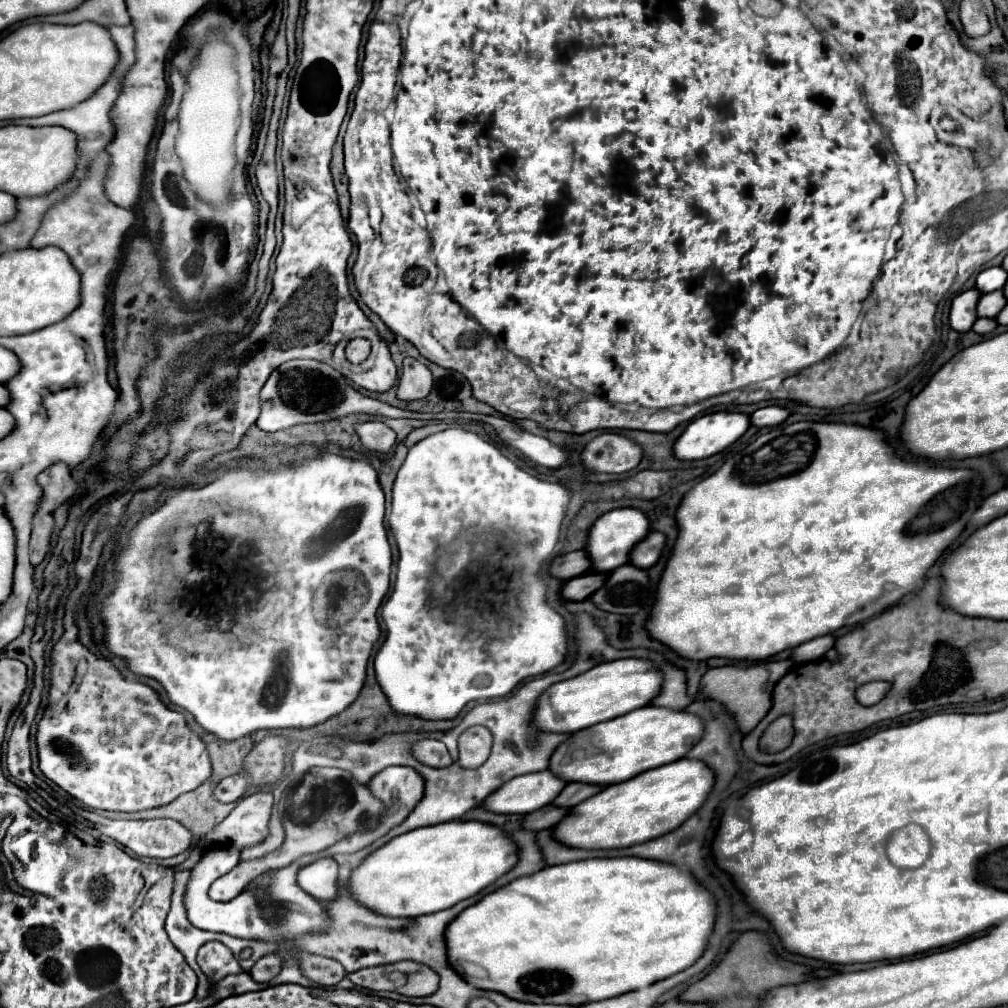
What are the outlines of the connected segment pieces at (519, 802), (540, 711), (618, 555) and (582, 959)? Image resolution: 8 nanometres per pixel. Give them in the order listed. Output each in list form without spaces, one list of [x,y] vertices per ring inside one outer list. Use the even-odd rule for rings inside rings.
[[[549,770],[517,776],[509,780],[509,784],[497,788],[481,808],[493,814],[527,814],[551,804],[563,786],[565,782]]]
[[[627,658],[597,664],[575,678],[551,684],[549,690],[541,694],[541,700],[537,700],[537,712],[533,712],[533,726],[541,732],[579,732],[597,722],[605,722],[651,704],[651,700],[661,690],[661,682],[661,672],[649,660]]]
[[[637,508],[611,510],[611,512],[603,514],[601,518],[597,518],[595,524],[589,528],[589,536],[587,536],[587,544],[585,544],[585,554],[589,556],[589,560],[593,564],[593,572],[599,572],[599,574],[605,572],[607,574],[613,568],[619,568],[621,564],[627,564],[631,548],[637,542],[641,542],[649,532],[651,532],[649,520]]]
[[[591,858],[591,860],[581,860],[581,862],[569,862],[569,864],[559,864],[559,866],[547,866],[531,876],[517,878],[509,882],[507,886],[483,896],[477,904],[465,908],[449,928],[445,928],[445,944],[449,944],[449,954],[453,964],[457,964],[457,972],[463,974],[463,968],[459,962],[473,962],[481,966],[487,972],[487,978],[475,978],[475,976],[465,976],[469,984],[475,984],[475,988],[481,990],[493,990],[501,992],[503,996],[511,996],[513,1000],[529,1002],[529,1004],[587,1004],[587,1002],[599,1002],[607,1000],[613,996],[621,996],[625,992],[645,988],[649,984],[655,984],[657,980],[665,980],[693,964],[705,950],[709,934],[715,924],[715,900],[713,896],[689,874],[679,870],[673,864],[665,862],[655,862],[655,860],[643,860],[643,858]]]

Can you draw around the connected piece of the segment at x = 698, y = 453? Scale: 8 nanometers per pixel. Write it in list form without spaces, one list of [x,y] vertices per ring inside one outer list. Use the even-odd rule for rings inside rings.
[[[715,412],[693,420],[673,444],[677,460],[703,460],[733,444],[749,426],[745,414]]]

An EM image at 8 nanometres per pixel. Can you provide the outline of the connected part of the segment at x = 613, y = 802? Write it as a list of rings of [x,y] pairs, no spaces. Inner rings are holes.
[[[681,758],[677,762],[647,770],[631,780],[611,784],[589,800],[573,806],[569,816],[553,828],[553,838],[569,848],[607,850],[627,848],[659,838],[681,826],[707,800],[715,782],[713,770],[701,760]]]

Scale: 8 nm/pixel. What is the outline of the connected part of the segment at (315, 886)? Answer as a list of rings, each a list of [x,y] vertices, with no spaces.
[[[319,858],[297,872],[297,884],[313,898],[331,900],[337,894],[337,864],[333,858]]]

